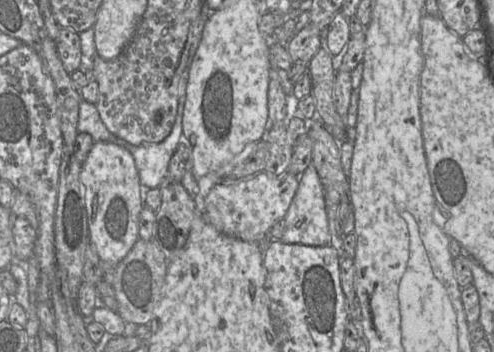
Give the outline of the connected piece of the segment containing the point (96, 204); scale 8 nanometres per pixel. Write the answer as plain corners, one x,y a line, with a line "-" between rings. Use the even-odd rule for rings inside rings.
94,142
87,159
82,164
80,179
88,216
91,243
94,243
101,260
117,265
139,239
139,214
144,204
144,189
133,156
124,147
111,142

